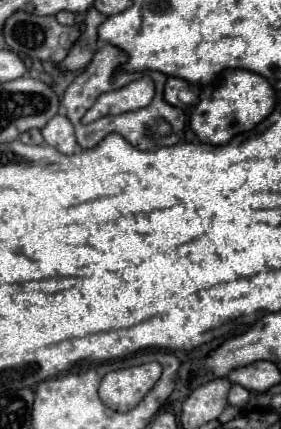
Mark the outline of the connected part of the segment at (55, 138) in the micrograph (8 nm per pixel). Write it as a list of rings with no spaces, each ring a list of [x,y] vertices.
[[[54,115],[42,129],[44,141],[60,153],[74,153],[76,151],[76,137],[74,137],[74,127],[64,115]]]

